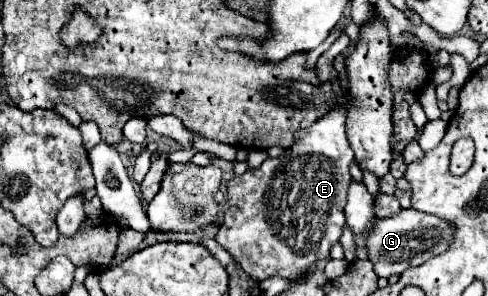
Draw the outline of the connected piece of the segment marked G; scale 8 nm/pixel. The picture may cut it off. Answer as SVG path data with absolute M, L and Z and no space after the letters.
M409 208L389 218L377 218L371 232L365 238L365 246L377 276L389 278L393 274L401 274L409 266L419 266L425 260L433 258L435 254L445 252L453 240L453 232L455 228L445 220L439 220L437 216Z

